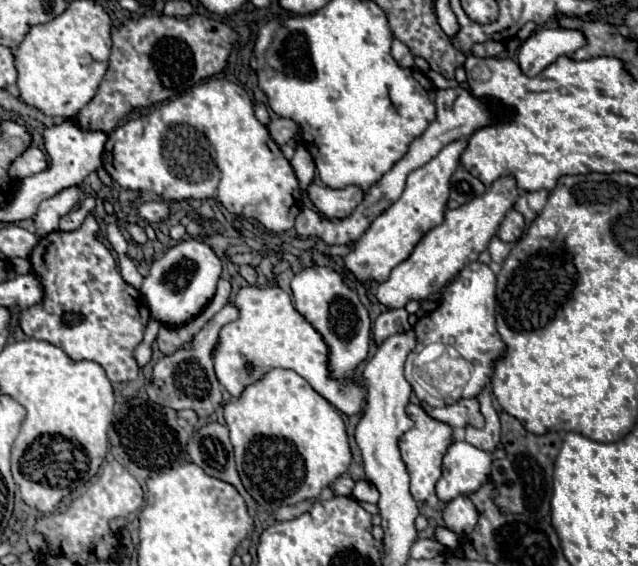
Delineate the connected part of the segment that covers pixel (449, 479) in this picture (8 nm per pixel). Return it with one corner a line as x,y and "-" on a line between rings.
454,440
444,454
444,482
438,482
436,494
442,502
456,498
458,494
476,492
490,474
492,462
506,456
503,448
492,453
482,452
468,442

